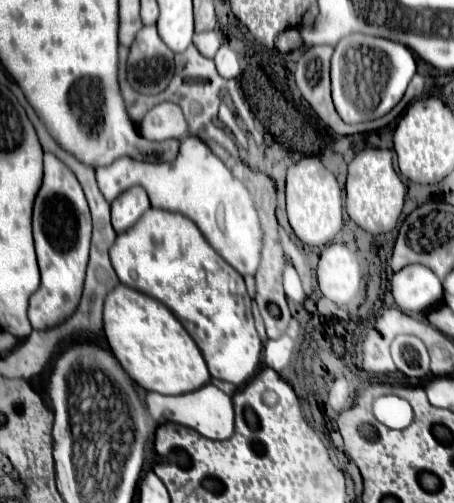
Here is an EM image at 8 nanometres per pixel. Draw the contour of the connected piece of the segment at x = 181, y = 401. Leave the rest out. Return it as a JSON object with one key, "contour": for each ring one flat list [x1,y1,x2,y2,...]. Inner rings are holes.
{"contour":[[206,384,194,392,180,394,180,396,164,396,158,392,146,392,144,402,148,404,148,412,156,424,166,424,166,422,182,424,182,426,188,426,188,428,200,432,202,436,206,436,210,440,226,440,234,432,232,398,212,384]]}

